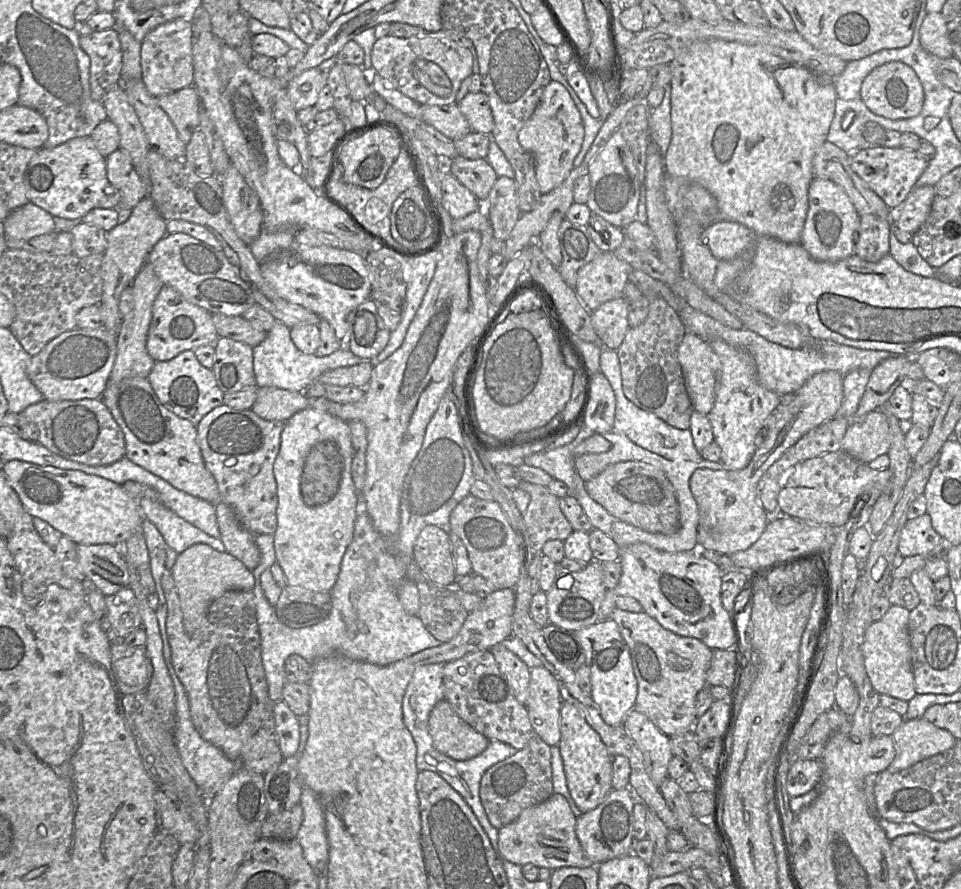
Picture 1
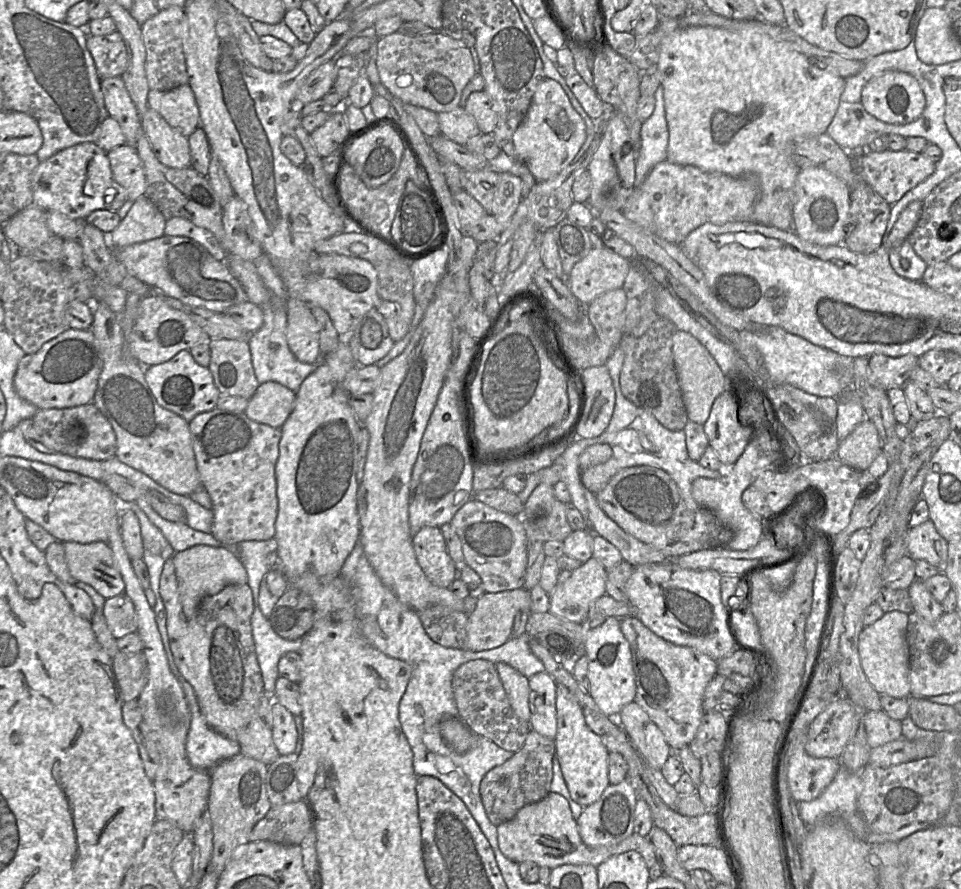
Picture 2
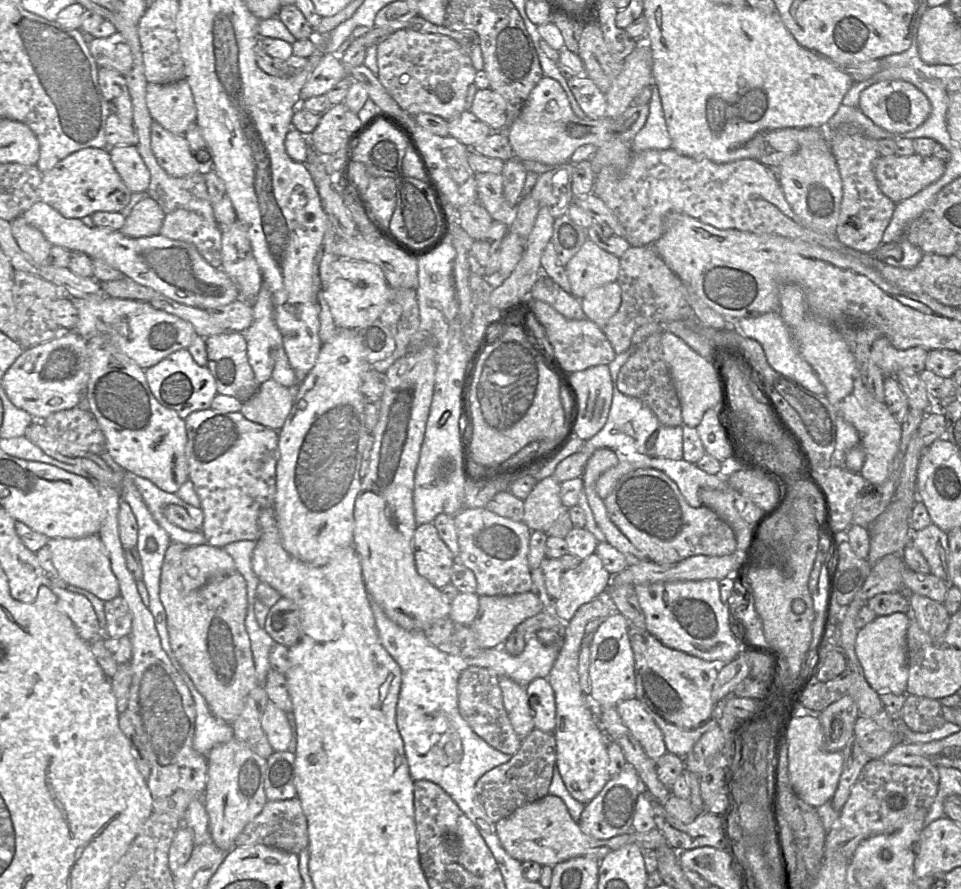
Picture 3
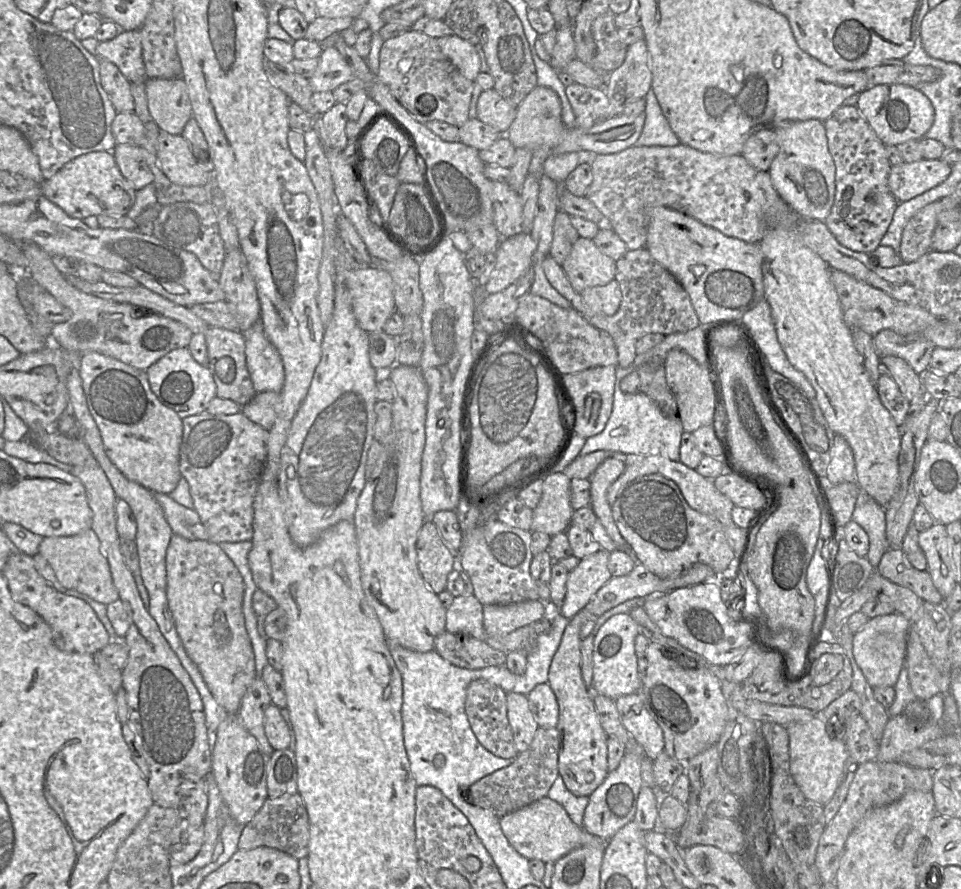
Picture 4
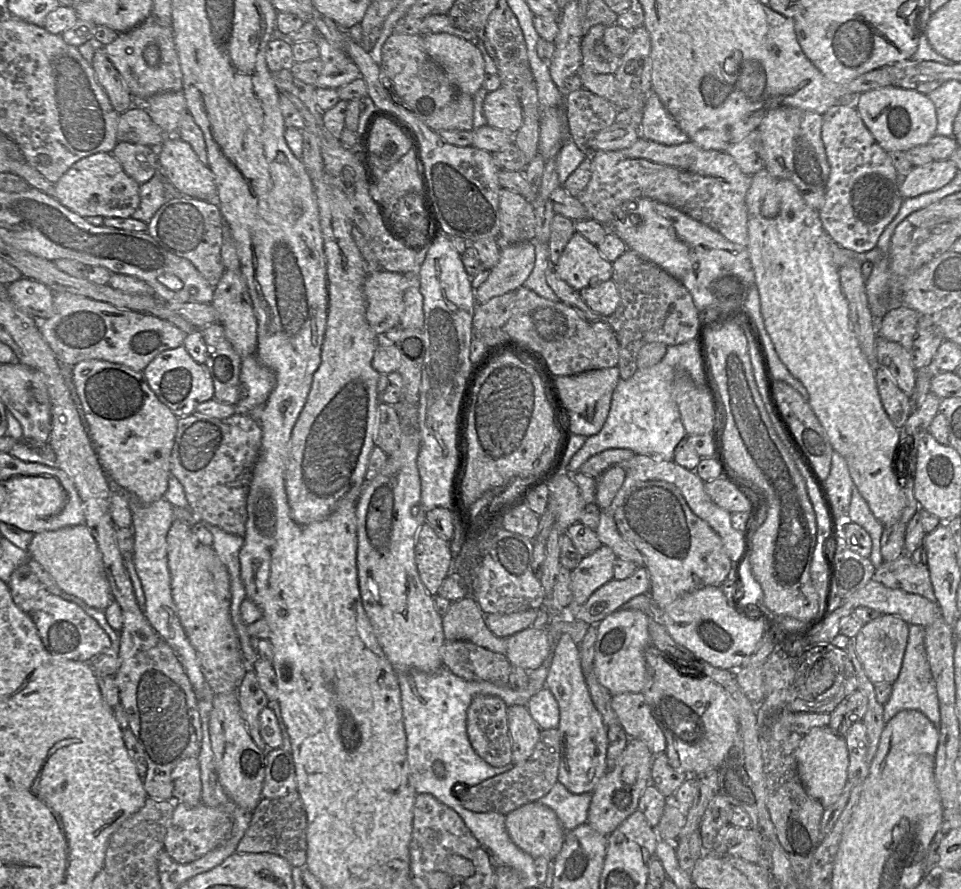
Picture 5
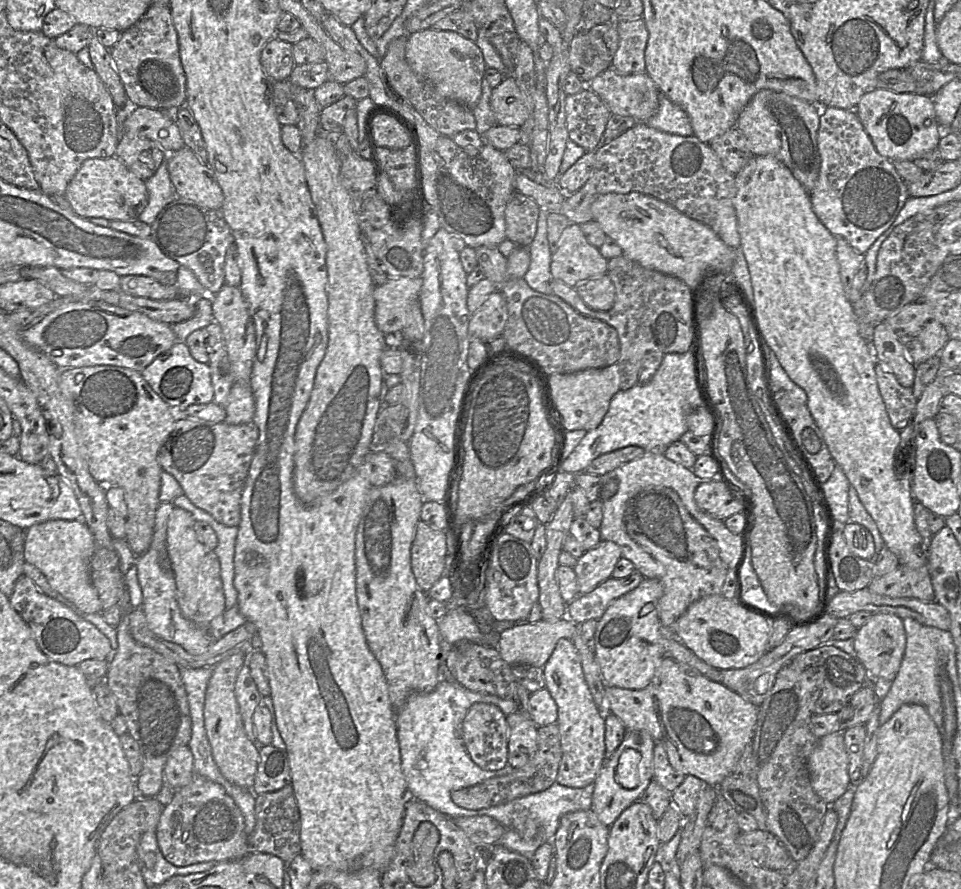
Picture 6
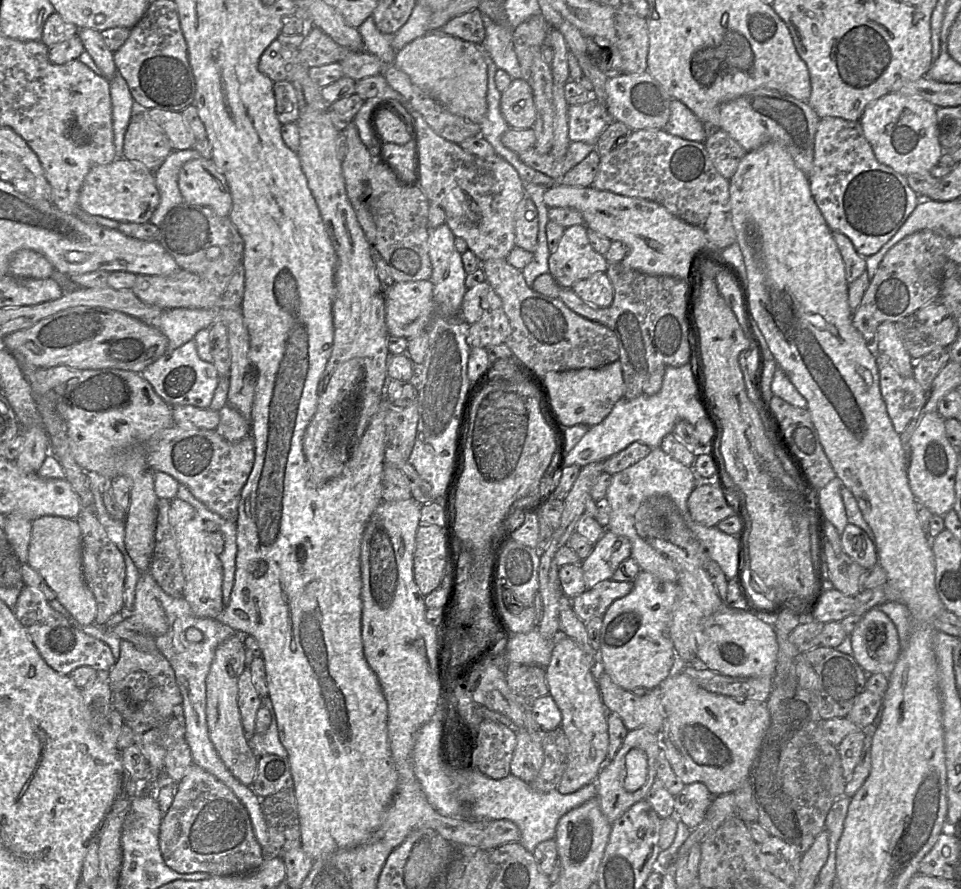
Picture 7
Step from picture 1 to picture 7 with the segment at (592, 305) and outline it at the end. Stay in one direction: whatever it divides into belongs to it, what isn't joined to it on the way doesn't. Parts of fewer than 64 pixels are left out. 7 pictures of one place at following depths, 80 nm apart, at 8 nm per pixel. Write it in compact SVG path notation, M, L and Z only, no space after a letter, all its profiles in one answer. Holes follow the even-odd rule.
M585 225L566 228L557 249L549 255L549 273L561 288L571 288L576 282L607 270L608 261L591 246L587 229Z

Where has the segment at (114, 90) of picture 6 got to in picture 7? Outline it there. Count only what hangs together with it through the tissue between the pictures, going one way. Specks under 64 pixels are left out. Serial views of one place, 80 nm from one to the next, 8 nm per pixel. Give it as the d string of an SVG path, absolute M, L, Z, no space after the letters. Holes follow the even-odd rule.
M85 28L79 29L76 35L81 40L85 51L102 71L103 77L110 80L117 70L114 62L114 52L105 45L100 32Z

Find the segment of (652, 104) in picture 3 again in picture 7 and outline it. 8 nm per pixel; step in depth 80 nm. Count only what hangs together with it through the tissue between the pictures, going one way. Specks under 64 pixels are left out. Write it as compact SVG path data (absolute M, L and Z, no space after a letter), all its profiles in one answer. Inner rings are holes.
M675 99L670 102L670 118L663 130L671 135L702 143L708 136L699 118L686 105Z

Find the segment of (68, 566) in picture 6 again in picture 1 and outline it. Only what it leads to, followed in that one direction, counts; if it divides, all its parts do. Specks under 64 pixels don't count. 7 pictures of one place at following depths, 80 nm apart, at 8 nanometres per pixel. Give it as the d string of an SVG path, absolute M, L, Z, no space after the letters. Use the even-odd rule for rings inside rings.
M80 544L77 553L81 570L105 596L129 587L129 563L118 546Z

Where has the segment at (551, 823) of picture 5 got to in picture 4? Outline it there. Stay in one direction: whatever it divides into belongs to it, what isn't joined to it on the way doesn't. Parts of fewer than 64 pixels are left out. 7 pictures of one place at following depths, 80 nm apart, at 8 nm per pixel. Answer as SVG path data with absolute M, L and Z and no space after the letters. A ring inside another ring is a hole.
M548 796L501 817L500 826L511 846L528 860L555 863L581 846L606 849L607 840L574 824L564 807Z

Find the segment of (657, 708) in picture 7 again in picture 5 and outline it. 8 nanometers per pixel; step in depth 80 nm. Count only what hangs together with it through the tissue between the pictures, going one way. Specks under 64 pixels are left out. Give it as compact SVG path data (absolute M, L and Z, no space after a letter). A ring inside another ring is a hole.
M642 692L613 695L611 705L629 738L643 741L653 755L666 751L665 735Z

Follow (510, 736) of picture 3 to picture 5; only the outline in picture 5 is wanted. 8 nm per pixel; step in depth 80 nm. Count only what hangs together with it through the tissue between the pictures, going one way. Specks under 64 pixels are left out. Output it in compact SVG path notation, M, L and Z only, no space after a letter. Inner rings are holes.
M475 696L467 710L466 727L473 749L488 764L499 768L512 762L507 705L501 698Z

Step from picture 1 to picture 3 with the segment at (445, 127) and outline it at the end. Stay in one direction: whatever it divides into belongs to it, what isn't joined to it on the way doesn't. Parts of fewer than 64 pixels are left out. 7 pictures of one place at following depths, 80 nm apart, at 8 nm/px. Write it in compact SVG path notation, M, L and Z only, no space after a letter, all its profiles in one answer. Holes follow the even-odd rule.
M464 110L458 116L447 120L449 136L467 147L473 147L486 139L493 131L470 111Z

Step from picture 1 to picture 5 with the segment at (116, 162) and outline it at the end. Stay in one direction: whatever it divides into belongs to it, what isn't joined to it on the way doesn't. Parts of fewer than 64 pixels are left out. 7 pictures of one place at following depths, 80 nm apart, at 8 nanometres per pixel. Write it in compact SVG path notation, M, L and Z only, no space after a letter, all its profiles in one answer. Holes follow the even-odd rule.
M118 141L111 153L124 171L140 185L149 181L158 171L157 148Z

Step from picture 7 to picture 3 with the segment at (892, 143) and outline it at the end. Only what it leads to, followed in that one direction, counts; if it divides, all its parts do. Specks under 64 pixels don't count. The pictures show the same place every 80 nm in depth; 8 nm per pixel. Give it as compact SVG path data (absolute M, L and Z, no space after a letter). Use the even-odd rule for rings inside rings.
M883 80L869 86L860 94L858 107L875 125L895 137L915 130L931 113L928 98L914 85L903 80Z

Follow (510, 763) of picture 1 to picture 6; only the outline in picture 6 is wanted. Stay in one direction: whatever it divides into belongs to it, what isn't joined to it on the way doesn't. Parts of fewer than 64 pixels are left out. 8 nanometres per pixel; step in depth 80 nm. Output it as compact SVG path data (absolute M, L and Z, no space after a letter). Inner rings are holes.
M558 725L539 727L538 749L528 763L521 768L514 769L510 774L493 777L474 786L455 791L452 793L452 800L459 807L480 810L544 791L556 782L561 758L562 748Z

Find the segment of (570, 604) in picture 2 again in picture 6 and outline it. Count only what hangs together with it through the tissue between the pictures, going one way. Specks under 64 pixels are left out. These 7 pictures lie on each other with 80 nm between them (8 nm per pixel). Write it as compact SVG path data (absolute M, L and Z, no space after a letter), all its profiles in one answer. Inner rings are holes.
M601 540L596 547L586 551L573 568L579 595L592 592L611 578L615 565L621 558L620 547L612 541Z

